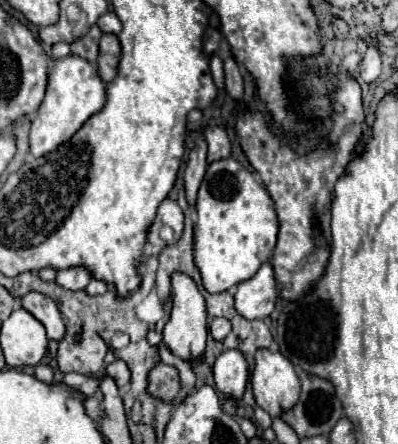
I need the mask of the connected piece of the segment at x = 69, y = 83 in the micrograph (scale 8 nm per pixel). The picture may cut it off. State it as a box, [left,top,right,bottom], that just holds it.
[30,55,106,157]

